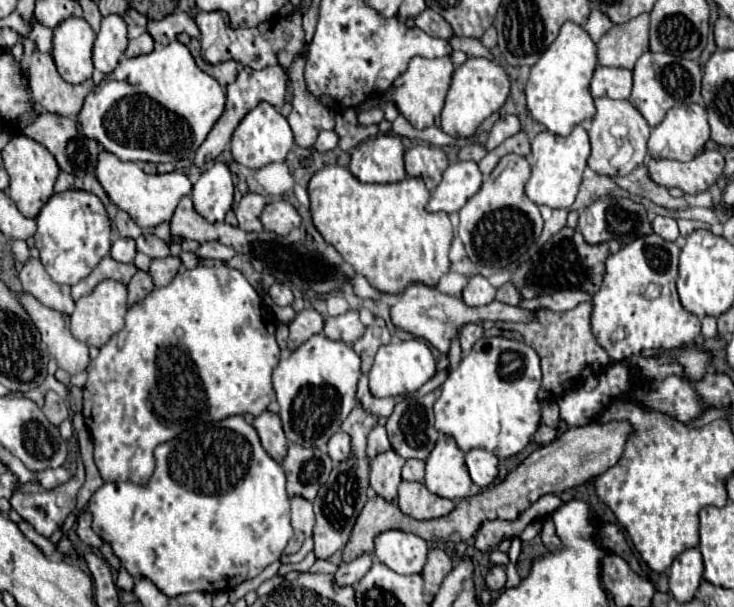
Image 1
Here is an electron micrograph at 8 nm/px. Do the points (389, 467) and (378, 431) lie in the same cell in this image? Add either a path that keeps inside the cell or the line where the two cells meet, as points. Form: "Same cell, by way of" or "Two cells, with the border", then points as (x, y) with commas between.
Two cells, with the border (369, 460), (374, 459), (378, 454), (381, 454), (386, 450), (392, 449)

